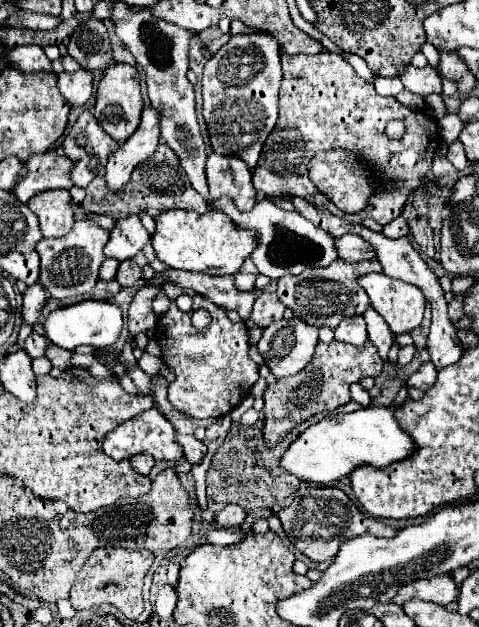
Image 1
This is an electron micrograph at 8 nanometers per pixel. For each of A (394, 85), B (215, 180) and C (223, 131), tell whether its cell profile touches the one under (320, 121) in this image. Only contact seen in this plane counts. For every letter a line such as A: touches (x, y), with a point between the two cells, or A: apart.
A: touches (381, 94)
B: touches (253, 184)
C: touches (277, 113)

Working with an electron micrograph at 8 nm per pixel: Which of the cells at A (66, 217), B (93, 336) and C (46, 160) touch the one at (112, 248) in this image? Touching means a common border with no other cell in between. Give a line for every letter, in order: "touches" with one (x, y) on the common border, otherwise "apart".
A: apart
B: apart
C: apart

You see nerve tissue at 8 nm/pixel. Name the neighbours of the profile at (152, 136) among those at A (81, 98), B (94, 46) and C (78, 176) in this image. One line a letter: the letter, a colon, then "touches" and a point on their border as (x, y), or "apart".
A: apart
B: apart
C: touches (107, 160)

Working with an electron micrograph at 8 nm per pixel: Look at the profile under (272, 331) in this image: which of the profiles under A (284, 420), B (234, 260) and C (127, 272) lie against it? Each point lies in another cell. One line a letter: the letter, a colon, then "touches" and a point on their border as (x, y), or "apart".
A: touches (304, 367)
B: apart
C: apart

